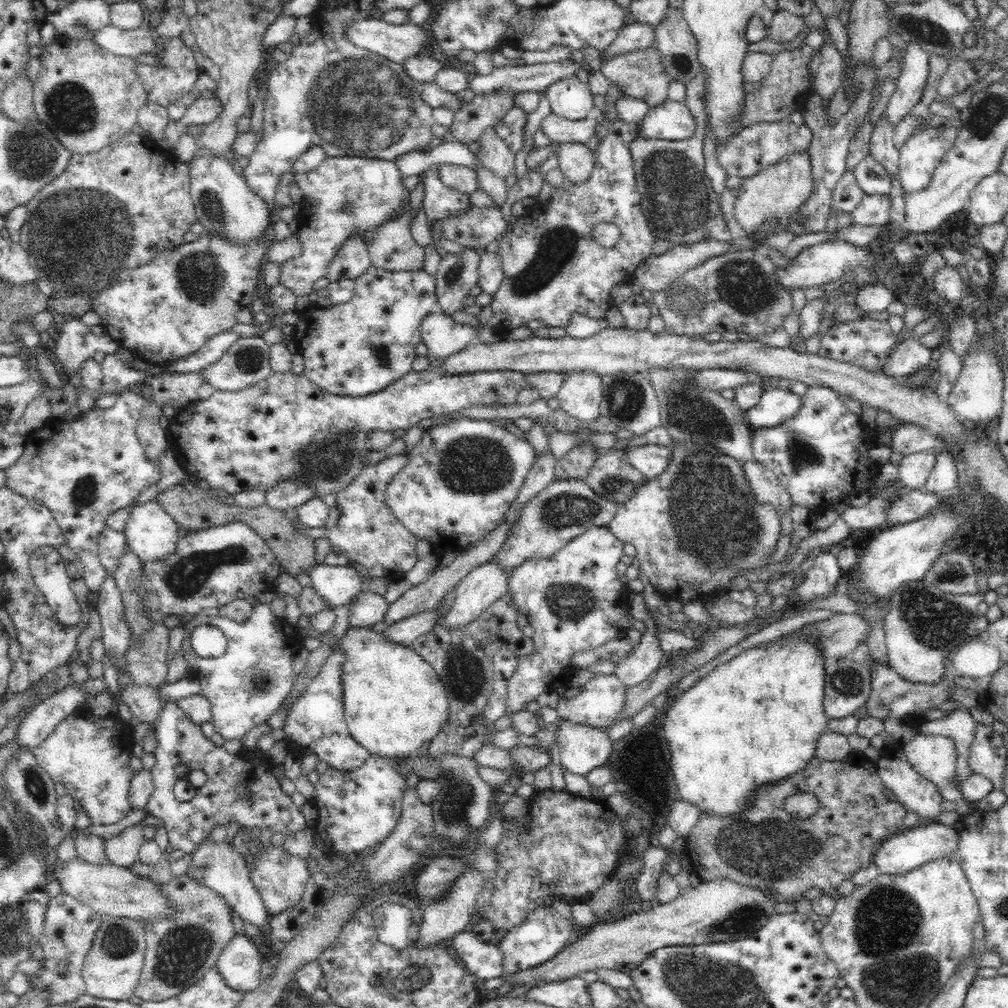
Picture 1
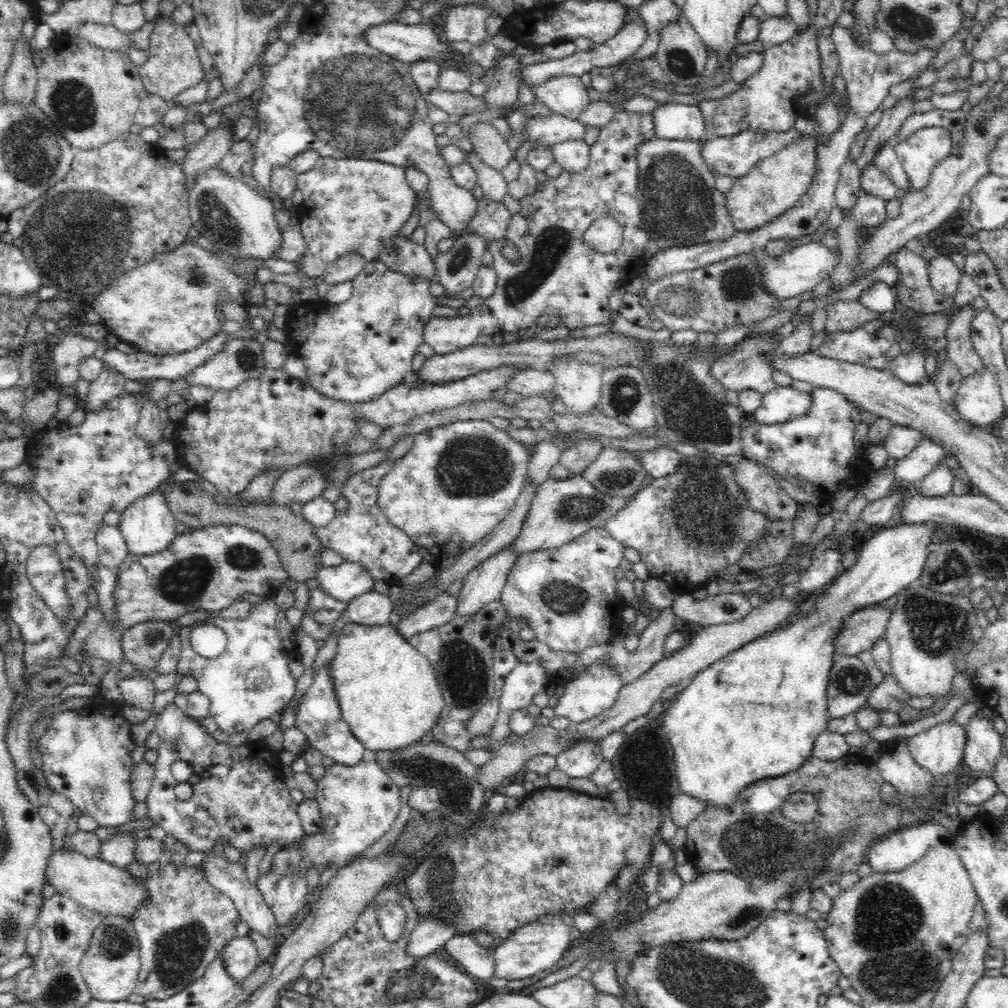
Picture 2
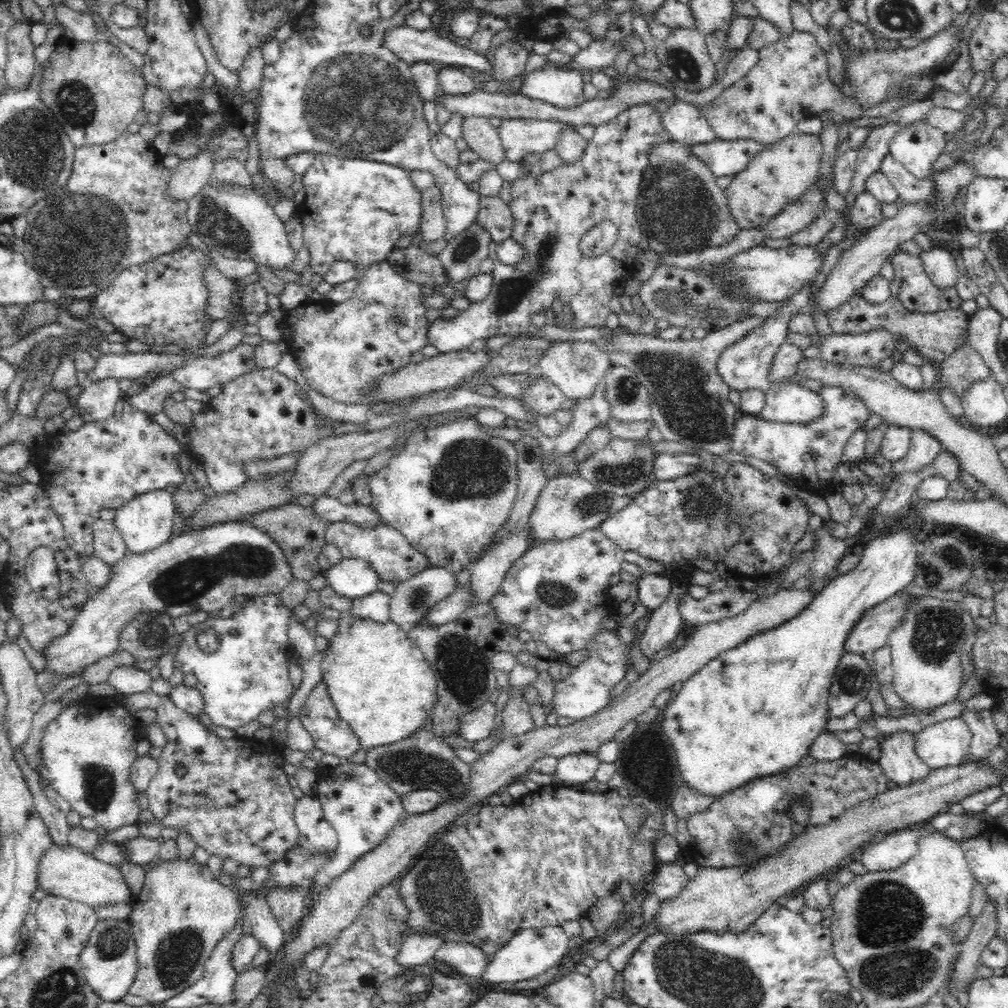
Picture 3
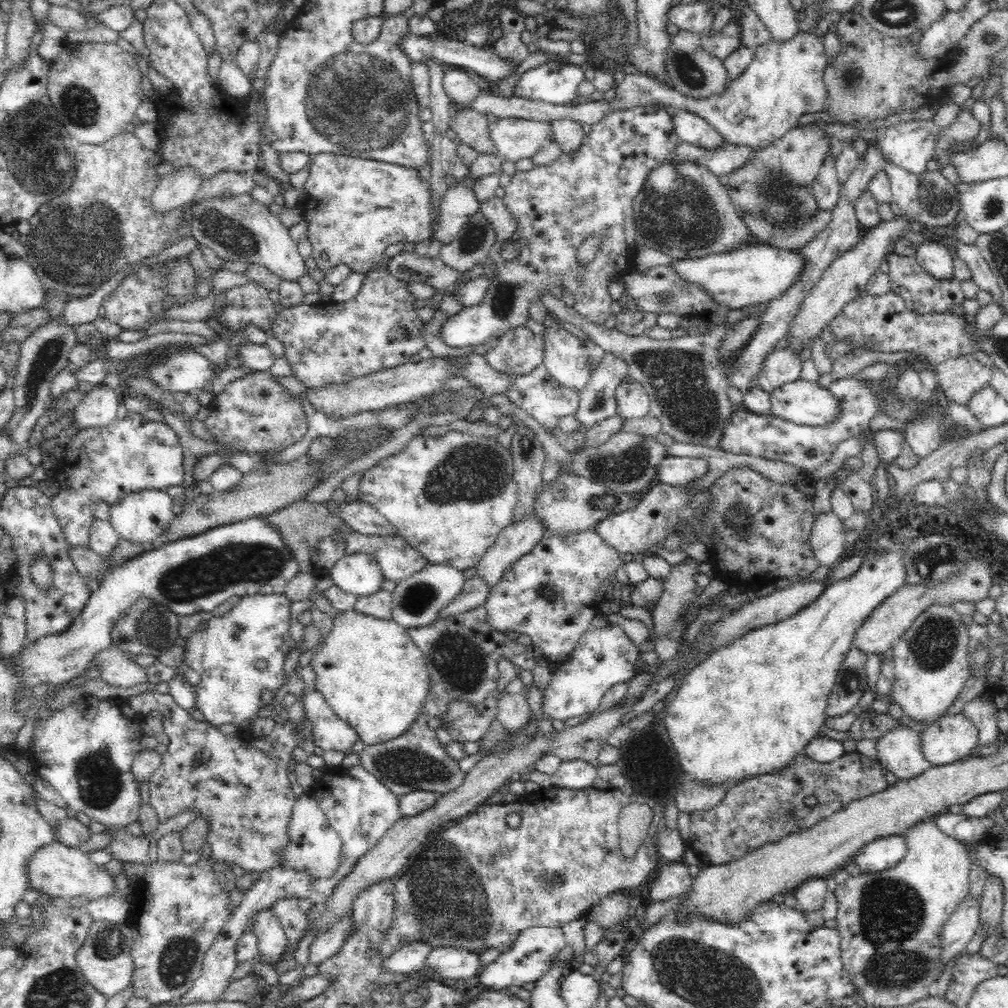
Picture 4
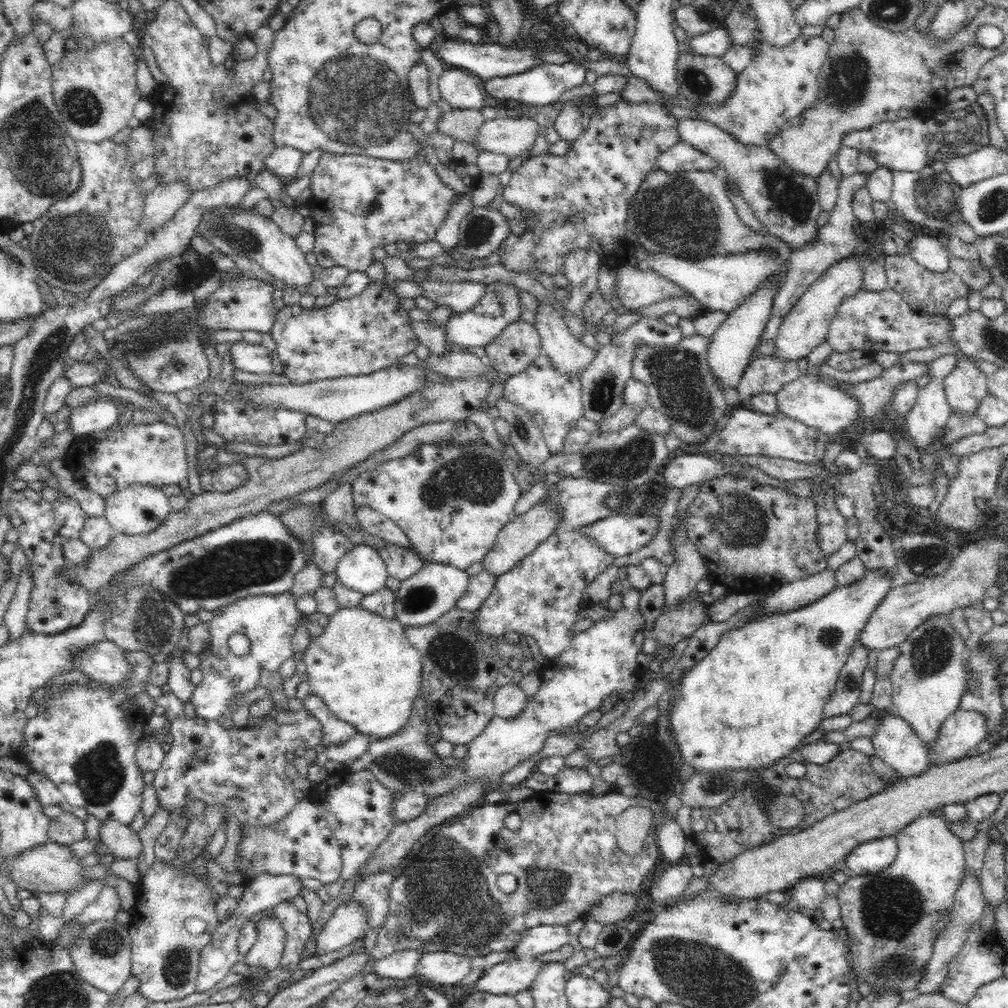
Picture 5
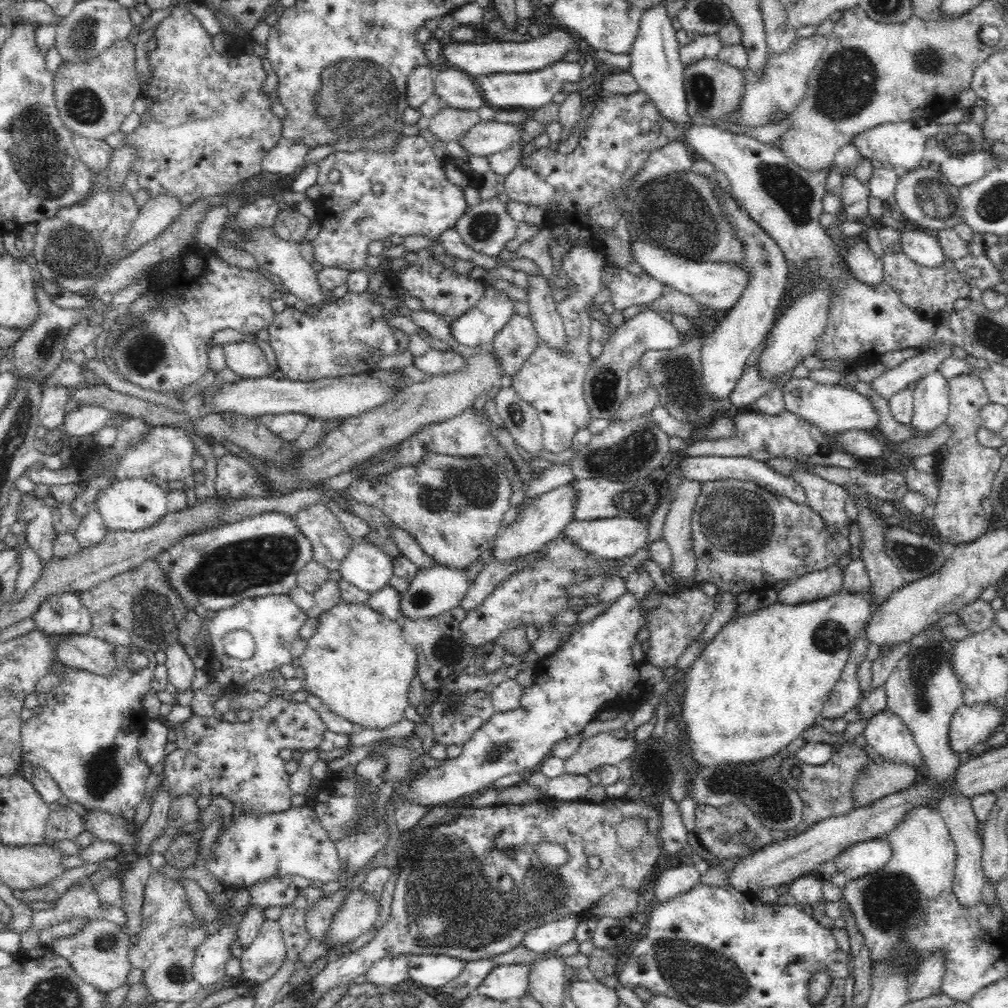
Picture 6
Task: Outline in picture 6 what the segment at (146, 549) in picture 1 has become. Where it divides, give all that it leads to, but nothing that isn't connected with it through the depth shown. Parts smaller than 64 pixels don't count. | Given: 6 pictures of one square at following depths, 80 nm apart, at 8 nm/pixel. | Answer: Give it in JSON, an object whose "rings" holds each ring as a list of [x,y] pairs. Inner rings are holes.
{"rings":[[[122,480],[98,493],[97,512],[110,530],[136,532],[160,522],[168,512],[166,494],[149,480]]]}

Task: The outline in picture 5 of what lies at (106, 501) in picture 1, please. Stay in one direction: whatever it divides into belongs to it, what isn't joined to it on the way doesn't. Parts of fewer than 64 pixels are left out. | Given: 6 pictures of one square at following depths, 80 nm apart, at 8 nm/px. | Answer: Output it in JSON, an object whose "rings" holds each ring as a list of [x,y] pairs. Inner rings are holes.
{"rings":[[[132,421],[118,425],[105,440],[98,440],[93,435],[77,438],[70,451],[64,455],[64,462],[73,471],[76,483],[82,490],[96,492],[104,499],[120,492],[122,488],[134,486],[152,486],[162,488],[168,484],[185,484],[187,480],[187,457],[185,438],[182,429],[164,424],[164,421],[154,424],[134,425]],[[61,494],[53,504],[53,514],[59,533],[65,539],[80,539],[88,515],[76,499]]]}

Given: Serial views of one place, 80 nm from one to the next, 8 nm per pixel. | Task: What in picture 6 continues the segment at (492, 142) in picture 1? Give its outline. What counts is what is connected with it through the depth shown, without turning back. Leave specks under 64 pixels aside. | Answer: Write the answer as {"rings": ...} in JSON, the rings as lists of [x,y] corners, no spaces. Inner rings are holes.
{"rings":[[[448,107],[431,118],[429,130],[434,136],[448,143],[451,140],[459,140],[480,121],[478,111]]]}

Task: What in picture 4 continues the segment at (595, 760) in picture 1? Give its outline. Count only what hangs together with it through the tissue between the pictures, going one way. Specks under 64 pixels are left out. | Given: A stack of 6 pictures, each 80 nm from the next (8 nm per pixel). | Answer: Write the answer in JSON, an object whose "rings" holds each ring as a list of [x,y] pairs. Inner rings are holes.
{"rings":[[[581,758],[572,760],[562,760],[558,770],[551,774],[551,786],[558,788],[573,788],[574,790],[584,790],[592,787],[592,782],[596,780],[597,767]]]}

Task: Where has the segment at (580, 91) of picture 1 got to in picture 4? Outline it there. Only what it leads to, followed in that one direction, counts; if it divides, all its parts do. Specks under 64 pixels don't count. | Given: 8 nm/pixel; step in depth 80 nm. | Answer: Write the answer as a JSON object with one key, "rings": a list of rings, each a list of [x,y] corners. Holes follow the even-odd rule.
{"rings":[[[554,58],[524,72],[514,95],[551,104],[571,104],[581,97],[579,86],[583,80],[584,71],[578,65]]]}

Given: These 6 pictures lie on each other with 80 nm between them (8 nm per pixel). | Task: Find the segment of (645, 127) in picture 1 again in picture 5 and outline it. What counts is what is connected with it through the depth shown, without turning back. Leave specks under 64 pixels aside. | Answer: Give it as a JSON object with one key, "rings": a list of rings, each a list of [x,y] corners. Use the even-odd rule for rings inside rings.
{"rings":[[[700,117],[680,118],[677,129],[681,141],[715,158],[729,178],[737,182],[741,196],[764,225],[765,232],[784,241],[792,251],[817,238],[819,227],[816,222],[823,208],[818,202],[816,178],[792,171],[788,163],[772,154],[767,146],[738,143],[734,136]]]}

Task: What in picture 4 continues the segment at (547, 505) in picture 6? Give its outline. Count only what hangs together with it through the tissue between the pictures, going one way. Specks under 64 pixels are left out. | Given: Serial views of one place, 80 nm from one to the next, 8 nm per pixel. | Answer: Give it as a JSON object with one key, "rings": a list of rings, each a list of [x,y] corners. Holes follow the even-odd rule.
{"rings":[[[533,513],[517,523],[511,522],[499,532],[496,542],[482,556],[475,567],[475,575],[482,578],[488,588],[496,587],[512,564],[528,554],[544,534],[544,523]]]}

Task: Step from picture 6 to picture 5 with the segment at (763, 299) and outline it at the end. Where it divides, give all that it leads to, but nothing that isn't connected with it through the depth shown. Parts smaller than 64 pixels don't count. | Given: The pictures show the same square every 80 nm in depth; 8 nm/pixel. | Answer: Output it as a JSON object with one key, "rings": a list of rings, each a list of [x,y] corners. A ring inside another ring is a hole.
{"rings":[[[764,287],[755,295],[746,299],[744,304],[729,312],[728,318],[718,327],[711,336],[707,348],[708,362],[713,375],[719,380],[721,388],[734,388],[740,382],[745,368],[750,362],[750,354],[754,352],[756,342],[760,340],[764,326],[768,322],[772,310],[772,298],[776,294],[774,287]]]}

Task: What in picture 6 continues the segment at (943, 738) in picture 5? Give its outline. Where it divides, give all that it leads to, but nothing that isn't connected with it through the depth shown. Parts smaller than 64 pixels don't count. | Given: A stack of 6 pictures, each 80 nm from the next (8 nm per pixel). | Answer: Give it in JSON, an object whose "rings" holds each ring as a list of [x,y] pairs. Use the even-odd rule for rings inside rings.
{"rings":[[[992,703],[962,705],[948,723],[948,743],[952,751],[966,757],[978,742],[986,743],[988,735],[1002,722],[1003,710]]]}

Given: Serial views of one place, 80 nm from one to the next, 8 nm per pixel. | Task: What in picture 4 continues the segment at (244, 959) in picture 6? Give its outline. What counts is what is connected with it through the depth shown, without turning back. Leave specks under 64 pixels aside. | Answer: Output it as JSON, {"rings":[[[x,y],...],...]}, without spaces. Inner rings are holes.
{"rings":[[[271,909],[258,910],[253,919],[252,932],[258,938],[261,962],[274,966],[282,960],[287,949],[288,940],[282,926]]]}

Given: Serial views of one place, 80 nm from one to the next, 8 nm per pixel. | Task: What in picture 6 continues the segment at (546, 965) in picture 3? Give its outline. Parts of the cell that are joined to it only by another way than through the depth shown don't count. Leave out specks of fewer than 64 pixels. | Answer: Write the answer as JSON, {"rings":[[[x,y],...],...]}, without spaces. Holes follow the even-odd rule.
{"rings":[[[579,915],[545,923],[543,926],[527,931],[521,945],[528,951],[536,953],[556,951],[563,944],[575,939],[578,924]],[[530,964],[495,965],[476,992],[494,1000],[512,1001],[528,994],[529,982]]]}

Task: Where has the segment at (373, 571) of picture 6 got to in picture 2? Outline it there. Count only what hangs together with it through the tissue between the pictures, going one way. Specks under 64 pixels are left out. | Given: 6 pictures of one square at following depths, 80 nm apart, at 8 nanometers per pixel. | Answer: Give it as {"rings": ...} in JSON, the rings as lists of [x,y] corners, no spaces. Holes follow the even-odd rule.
{"rings":[[[345,561],[340,566],[323,566],[315,577],[318,588],[328,596],[340,602],[349,602],[353,598],[372,590],[374,579],[360,565]]]}

